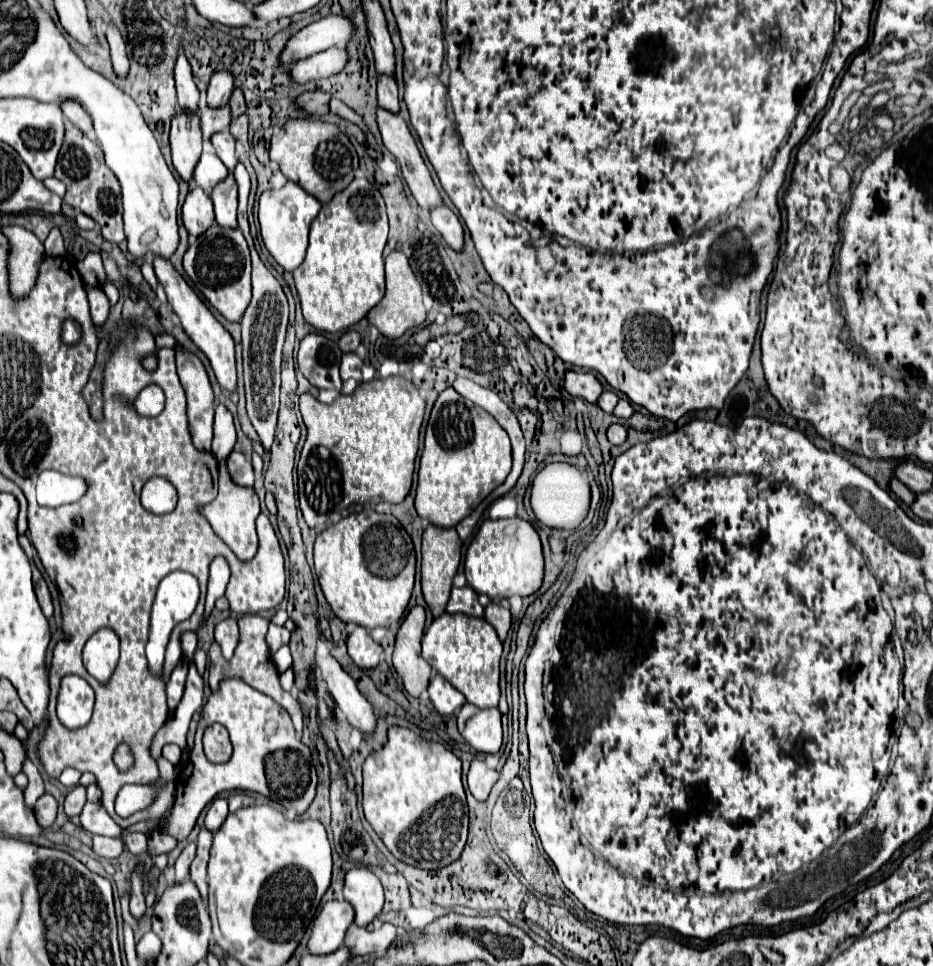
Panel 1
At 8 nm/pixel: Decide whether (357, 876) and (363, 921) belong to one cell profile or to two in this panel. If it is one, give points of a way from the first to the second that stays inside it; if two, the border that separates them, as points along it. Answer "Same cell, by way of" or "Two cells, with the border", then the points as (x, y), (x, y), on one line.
Same cell, by way of (360, 899)

